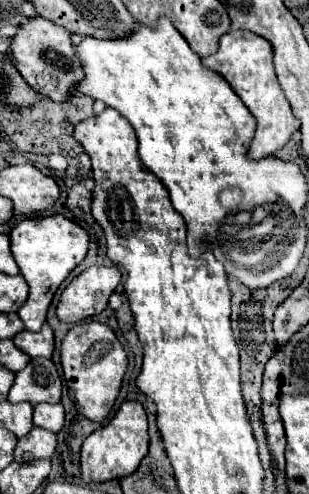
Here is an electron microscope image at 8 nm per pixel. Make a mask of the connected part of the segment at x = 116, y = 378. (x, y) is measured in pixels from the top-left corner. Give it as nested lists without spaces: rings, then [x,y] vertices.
[[[80,322],[76,324],[66,338],[62,340],[62,350],[60,350],[60,362],[64,370],[64,380],[66,386],[74,398],[76,408],[94,422],[102,422],[120,392],[120,384],[128,366],[126,352],[114,332],[106,324],[98,322]]]

